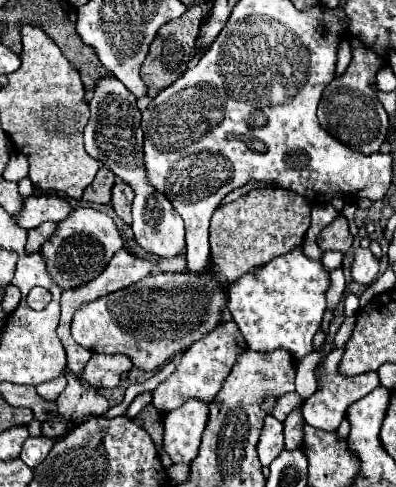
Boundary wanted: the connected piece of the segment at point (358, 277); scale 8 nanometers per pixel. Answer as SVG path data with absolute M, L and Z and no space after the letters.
M358 249L352 263L352 279L364 287L372 285L378 277L378 259L370 253L370 249Z

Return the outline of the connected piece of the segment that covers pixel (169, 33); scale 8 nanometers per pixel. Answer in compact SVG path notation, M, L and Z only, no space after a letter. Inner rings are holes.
M198 5L190 7L182 17L166 23L156 33L156 37L148 49L148 55L140 67L140 77L148 85L148 97L156 97L162 89L170 87L188 69L188 63L196 53L196 39L200 33L202 17L204 17L204 11Z

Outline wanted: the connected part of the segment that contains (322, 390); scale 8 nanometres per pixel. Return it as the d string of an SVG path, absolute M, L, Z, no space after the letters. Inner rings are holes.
M334 349L326 361L322 363L322 379L324 383L318 385L316 393L312 397L308 397L302 405L302 413L304 413L304 421L316 429L324 429L324 431L336 431L340 421L346 417L346 409L362 399L364 395L368 395L370 391L374 391L380 381L378 381L378 375L376 373L362 373L358 377L344 377L340 371L338 371L338 365L340 365L340 359L344 355L344 349Z

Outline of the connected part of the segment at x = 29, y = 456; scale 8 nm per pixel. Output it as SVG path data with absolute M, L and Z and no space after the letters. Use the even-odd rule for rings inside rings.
M28 437L26 443L24 443L24 447L22 447L20 459L28 467L34 469L36 465L40 465L46 459L48 451L52 449L52 445L54 445L54 439L48 439L48 437Z

